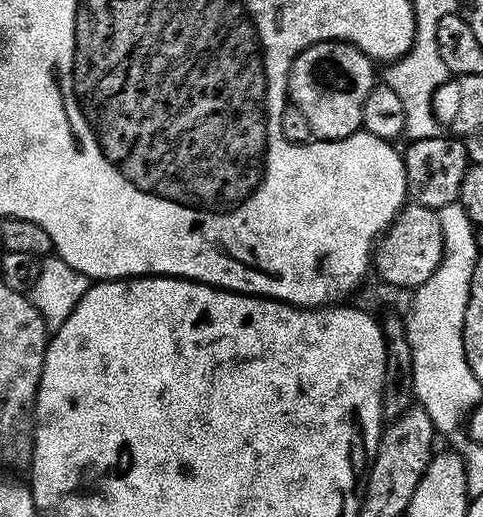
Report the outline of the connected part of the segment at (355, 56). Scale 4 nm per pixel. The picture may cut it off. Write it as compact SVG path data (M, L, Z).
M322 42L297 56L291 69L289 98L303 113L305 121L319 138L343 144L347 137L363 130L363 113L377 85L376 67L356 46L345 42Z

